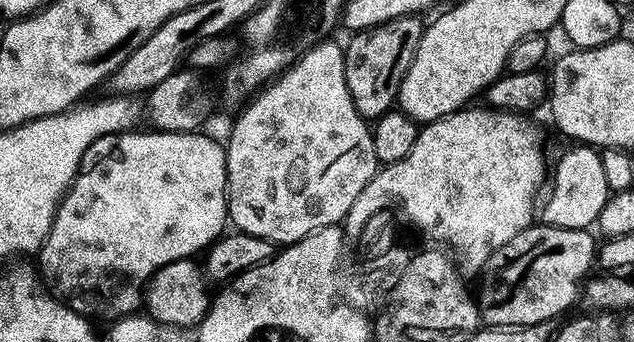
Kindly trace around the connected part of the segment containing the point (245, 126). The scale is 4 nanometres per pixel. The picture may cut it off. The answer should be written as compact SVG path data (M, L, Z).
M332 40L318 42L313 48L300 54L298 62L287 67L278 78L267 83L262 91L250 99L238 111L239 119L231 126L231 135L225 138L227 152L227 216L230 225L236 231L252 234L276 244L290 244L317 232L326 226L339 226L346 219L349 208L353 208L353 200L361 196L365 184L377 173L377 163L373 152L372 127L368 119L359 115L353 108L353 100L349 96L349 84L345 84L345 64L343 63L344 47Z

